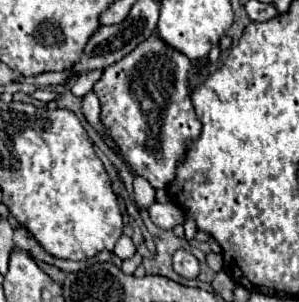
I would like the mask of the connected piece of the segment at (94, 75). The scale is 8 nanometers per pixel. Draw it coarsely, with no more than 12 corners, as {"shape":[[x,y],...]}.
{"shape":[[103,69],[83,74],[71,92],[83,97],[101,79]]}

